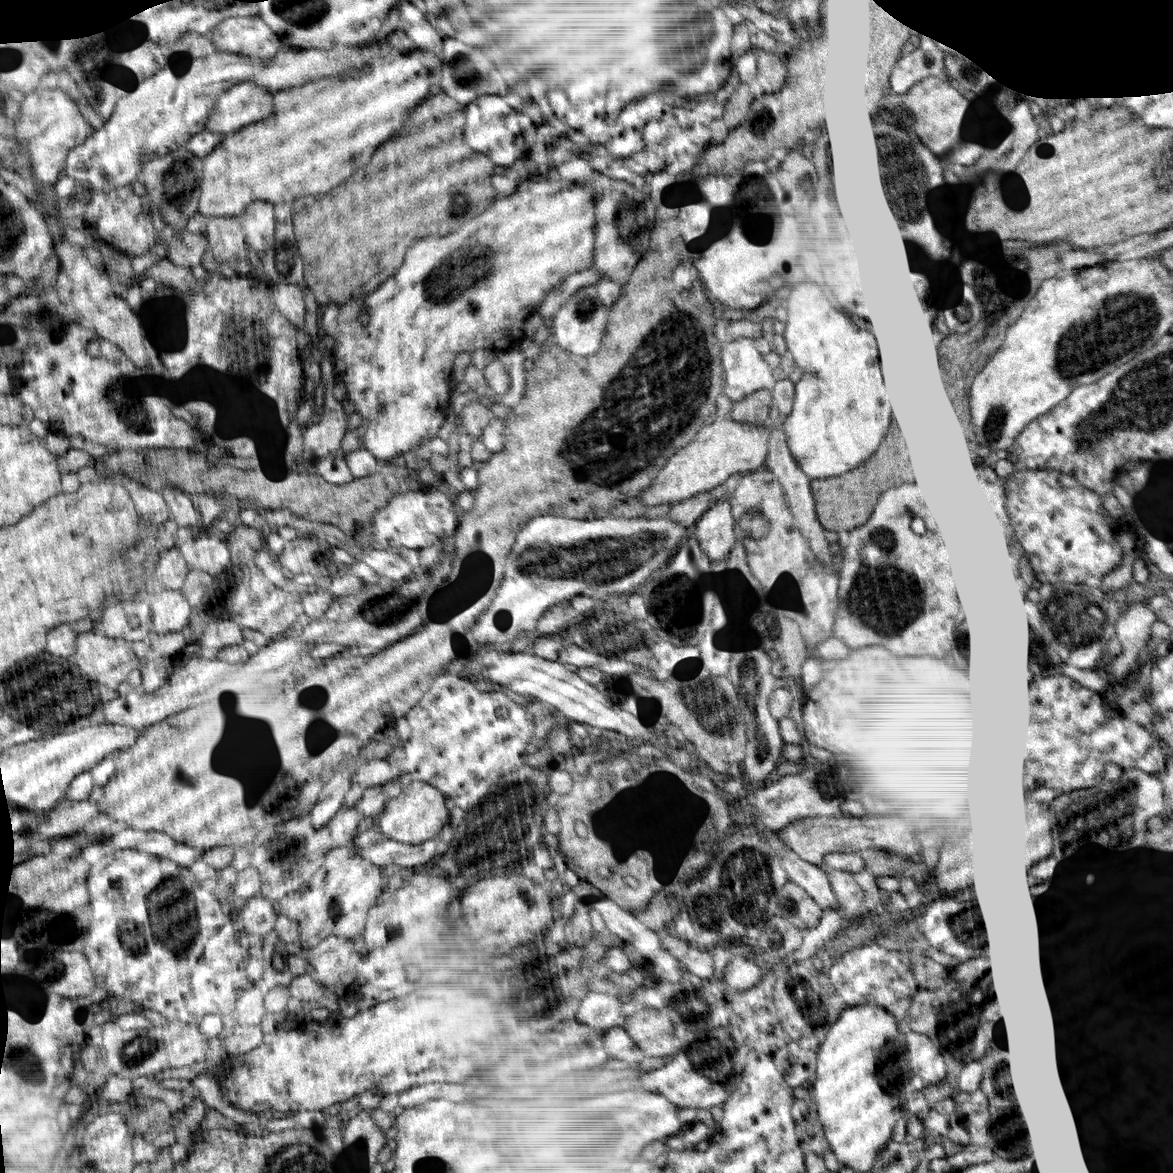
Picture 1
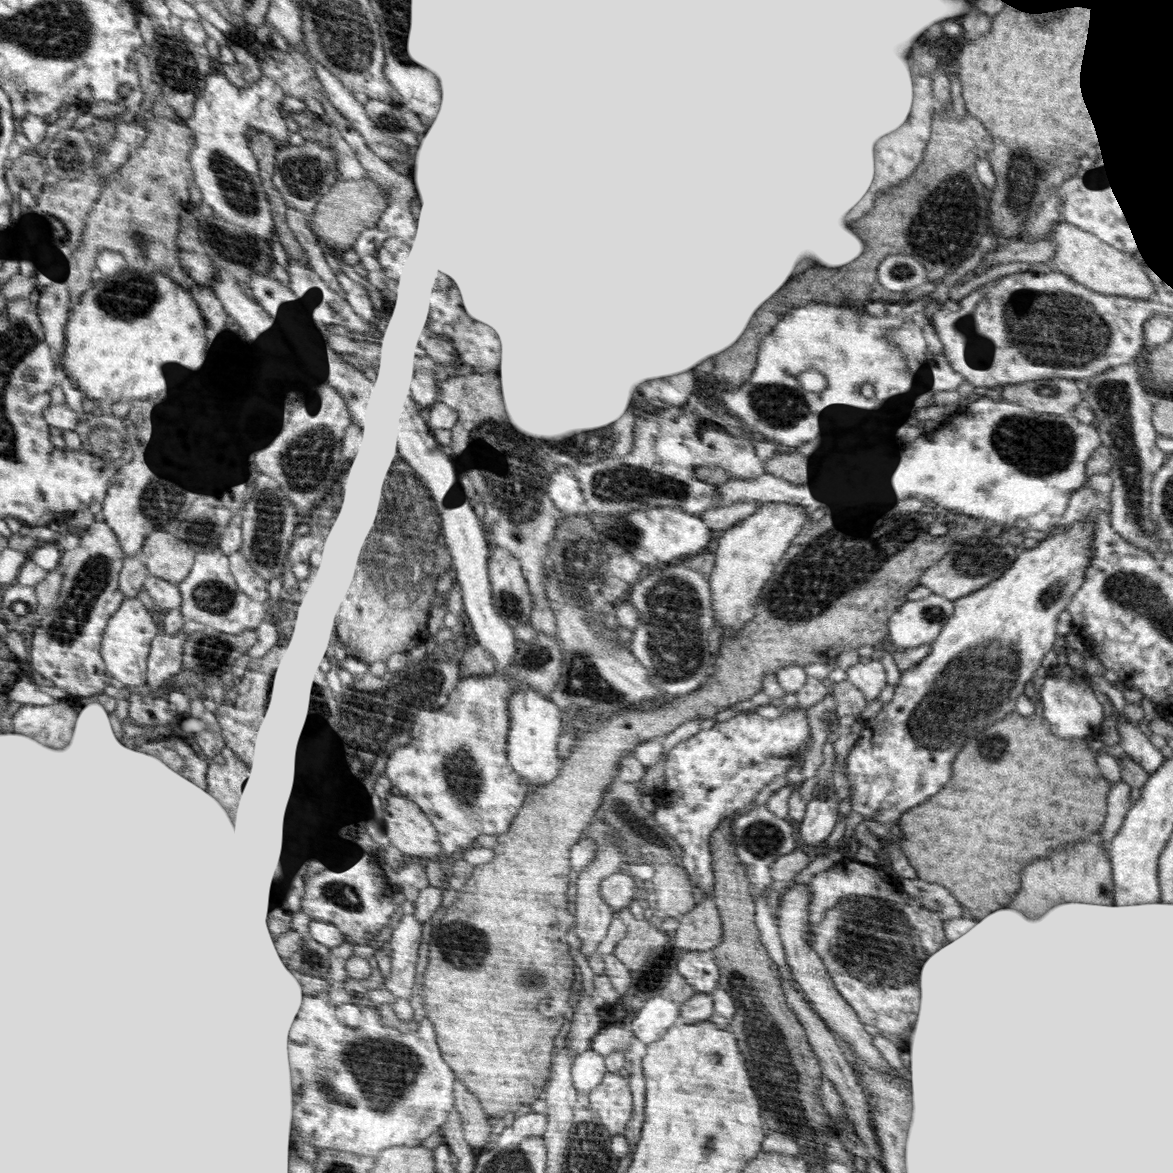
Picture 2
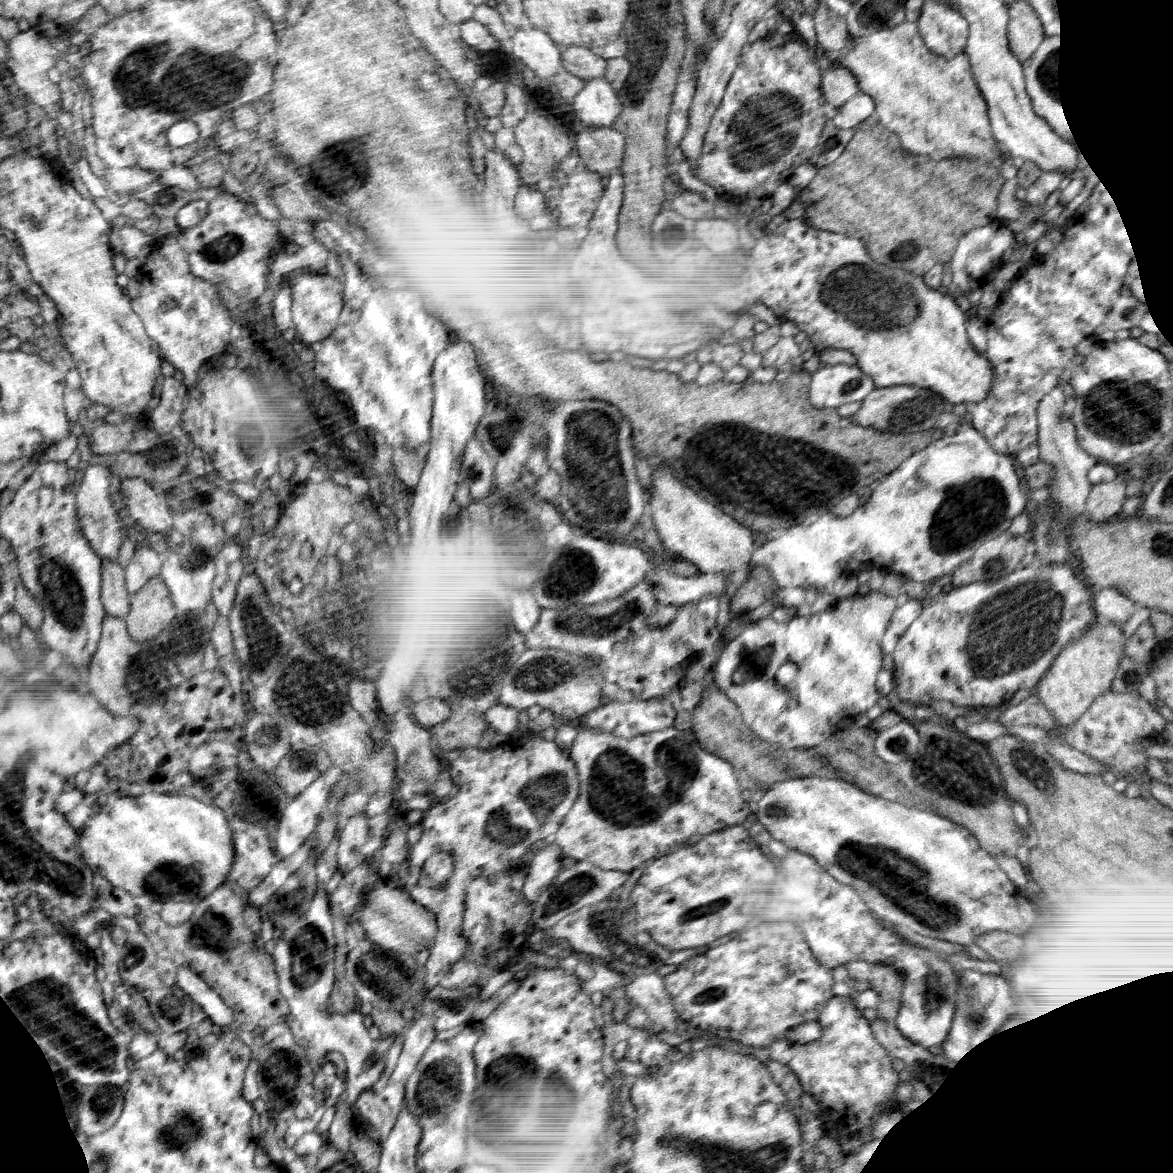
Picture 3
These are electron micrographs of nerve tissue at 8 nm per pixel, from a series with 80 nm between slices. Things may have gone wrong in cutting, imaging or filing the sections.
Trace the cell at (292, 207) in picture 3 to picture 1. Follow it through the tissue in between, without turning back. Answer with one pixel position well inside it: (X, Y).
(334, 791)

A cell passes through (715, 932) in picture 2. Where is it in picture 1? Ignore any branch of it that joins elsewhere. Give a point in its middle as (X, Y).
(243, 541)

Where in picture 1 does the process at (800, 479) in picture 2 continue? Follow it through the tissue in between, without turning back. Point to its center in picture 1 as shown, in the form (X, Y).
(755, 408)

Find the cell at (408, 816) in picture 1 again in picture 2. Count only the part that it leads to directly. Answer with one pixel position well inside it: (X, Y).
(410, 831)

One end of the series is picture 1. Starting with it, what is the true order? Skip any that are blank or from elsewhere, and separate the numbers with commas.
1, 3, 2

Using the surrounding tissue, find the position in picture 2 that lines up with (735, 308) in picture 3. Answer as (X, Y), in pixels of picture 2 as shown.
(823, 744)

